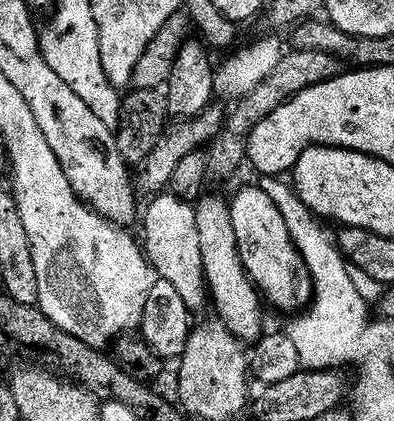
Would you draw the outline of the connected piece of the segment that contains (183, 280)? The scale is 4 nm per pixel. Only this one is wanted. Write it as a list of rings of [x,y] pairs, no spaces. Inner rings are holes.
[[[171,194],[153,195],[147,202],[148,209],[145,212],[143,209],[142,212],[142,251],[157,277],[170,282],[170,285],[178,290],[178,295],[185,302],[189,312],[196,314],[208,300],[202,266],[202,242],[198,242],[196,209],[182,198]]]

